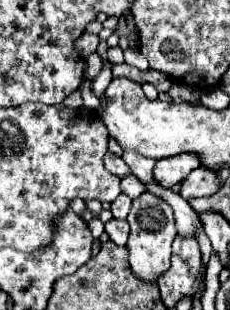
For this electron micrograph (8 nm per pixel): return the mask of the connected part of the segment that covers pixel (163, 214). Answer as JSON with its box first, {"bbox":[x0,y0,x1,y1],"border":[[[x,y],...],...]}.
{"bbox":[127,194,177,282],"border":[[[141,194],[137,200],[133,200],[127,222],[131,226],[131,236],[127,242],[131,272],[143,282],[157,282],[171,266],[171,244],[177,236],[171,206],[163,200],[157,200],[157,196]]]}

